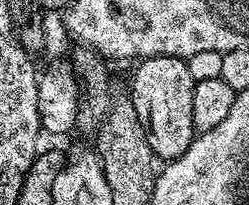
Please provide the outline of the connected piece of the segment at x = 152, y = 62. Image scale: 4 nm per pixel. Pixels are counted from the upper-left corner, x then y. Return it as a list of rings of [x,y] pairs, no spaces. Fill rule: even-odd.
[[[145,58],[136,66],[139,67],[129,81],[129,93],[133,108],[137,108],[137,120],[141,120],[141,128],[145,128],[149,148],[153,148],[159,160],[180,158],[197,133],[193,124],[195,81],[189,76],[186,61],[181,58]]]

